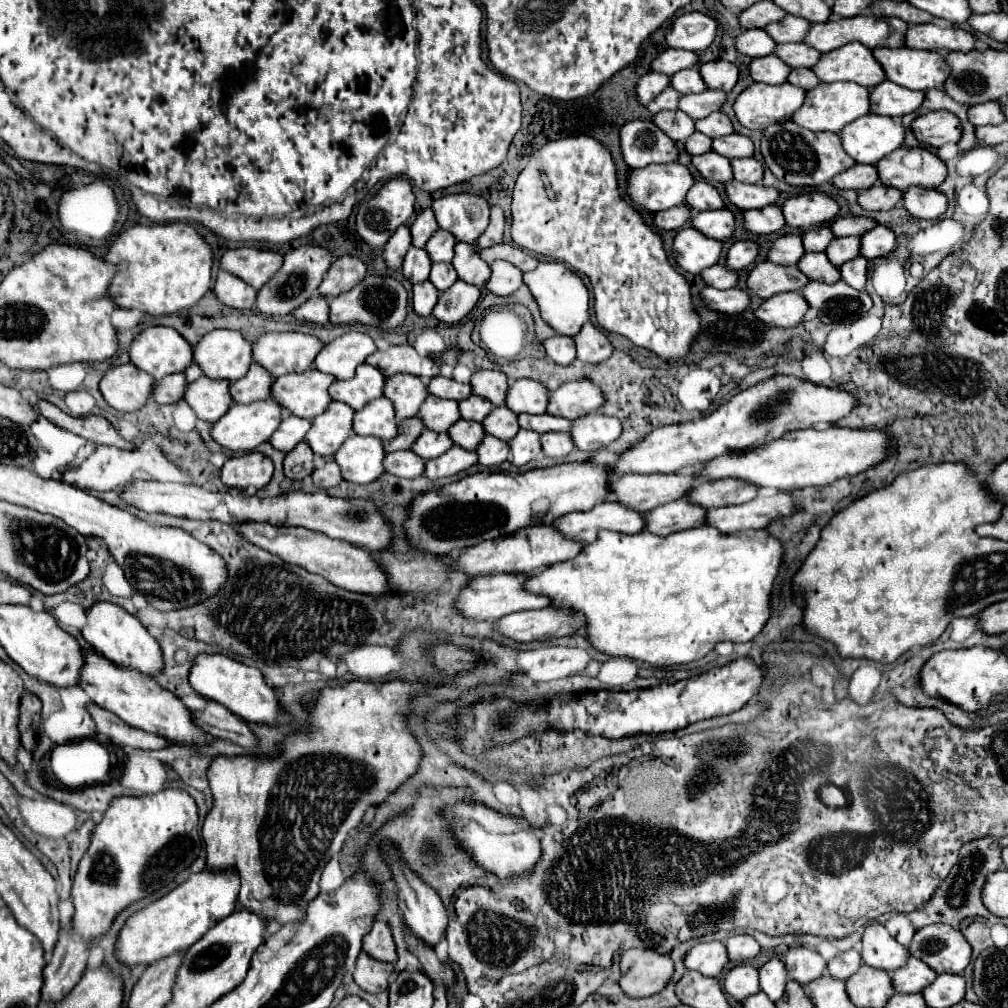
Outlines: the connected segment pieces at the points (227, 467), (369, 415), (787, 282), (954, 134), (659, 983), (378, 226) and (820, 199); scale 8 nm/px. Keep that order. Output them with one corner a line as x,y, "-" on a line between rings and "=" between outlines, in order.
250,451
240,457
226,459
226,463
220,469
220,479
226,487
234,489
248,489
248,487
262,489
272,479
272,471
274,465
266,455
=
386,397
368,401
360,411
354,413
352,431
356,435
372,435
382,441
396,437
398,421
394,417
392,403
=
762,261
754,265
754,269
746,277
746,291
750,295
758,295
760,299
768,299
776,293
784,291
800,291
808,279
792,265
772,265
770,261
=
930,111
912,121
912,131
922,145
940,147
944,143
956,143
962,135
958,117
950,111
=
630,949
620,959
622,991
632,999
644,999
660,993
674,973
672,959
650,949
=
392,179
374,197
360,203
356,213
356,231
362,237
362,241
368,243
370,247
384,247
392,233
400,225
408,223
412,213
414,213
414,193
410,183
406,179
=
806,193
798,197
790,197
782,205
782,215
786,225
806,229
828,223
836,217
838,205
824,193

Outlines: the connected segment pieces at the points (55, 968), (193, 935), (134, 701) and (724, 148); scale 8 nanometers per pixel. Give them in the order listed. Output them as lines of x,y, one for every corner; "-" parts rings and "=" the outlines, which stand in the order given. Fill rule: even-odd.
164,789
154,795
142,797
114,797
110,807
104,811
102,821
92,829
90,847
86,849
78,871
72,881
72,905
74,915
70,923
70,931
60,935
60,941
54,949
50,963
44,967
44,985
42,985
42,1001
58,1003
62,1001
74,985
80,981
86,963
88,963
88,945
98,941
114,923
114,919
132,903
156,893
164,885
168,885
178,873
188,869
202,851
202,835
198,821
198,807
194,799
184,789
=
206,869
202,873
190,875
190,879
178,885
174,891
154,901
152,905
144,907
142,911
134,913
126,921
124,929
118,935
118,943
116,943
118,959
122,963
128,963
130,967
136,967
138,963
152,965
160,957
166,957
180,949
190,947
208,929
212,929
216,923
226,919
236,909
238,891
240,891
238,871
=
84,651
84,665
80,669
78,687
82,687
98,707
116,713
122,721
148,733
168,737
178,745
192,743
204,747
210,739
210,735
206,735
200,727
192,723
188,707
178,697
172,697
172,693
160,689
160,685
156,685
152,677
146,677
136,669
116,665
96,651
=
726,135
726,137
718,137
712,141
712,151
728,157
728,159
734,159
734,157
752,157
754,153
754,145
752,145
752,139
744,137
744,135

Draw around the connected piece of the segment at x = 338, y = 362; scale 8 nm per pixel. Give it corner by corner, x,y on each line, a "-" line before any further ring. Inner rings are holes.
350,331
324,345
314,359
314,369
332,375
334,379
350,379
360,363
376,351
374,341
366,333

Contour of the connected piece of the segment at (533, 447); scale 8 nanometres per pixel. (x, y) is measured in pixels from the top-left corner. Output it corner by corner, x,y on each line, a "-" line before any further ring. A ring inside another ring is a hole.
520,429
518,435
514,439
508,441
510,453
512,453
512,463
516,467
524,467
528,461
536,459
540,449
540,435
532,433
532,431
524,431

